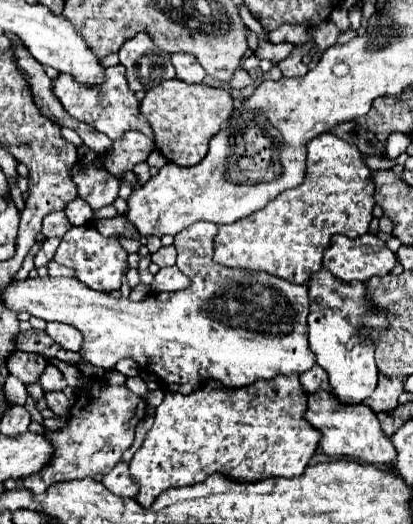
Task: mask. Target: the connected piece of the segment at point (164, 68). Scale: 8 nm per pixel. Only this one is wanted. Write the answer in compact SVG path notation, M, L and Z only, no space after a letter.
M137 33L119 49L119 59L127 67L127 83L131 91L149 91L165 79L175 77L169 55L155 49L147 33Z

